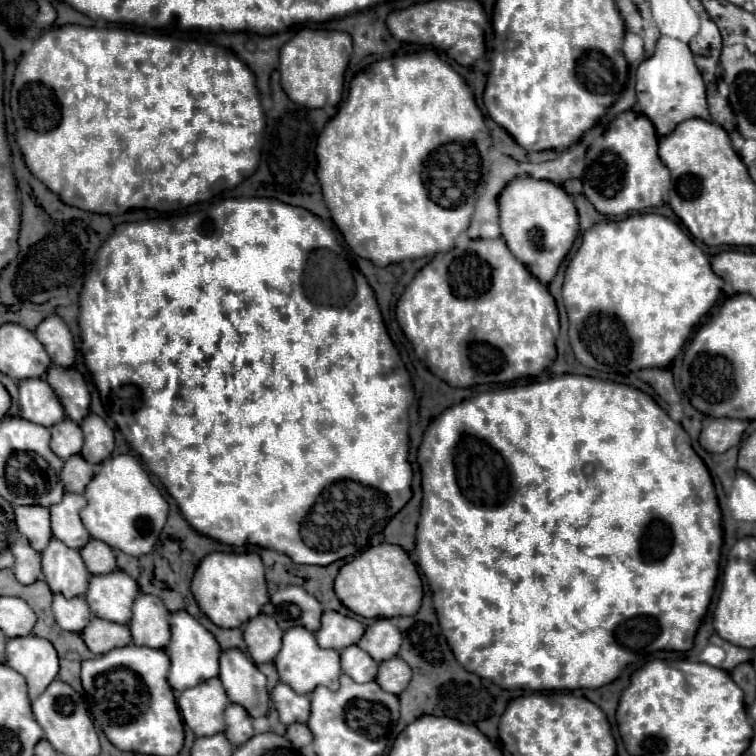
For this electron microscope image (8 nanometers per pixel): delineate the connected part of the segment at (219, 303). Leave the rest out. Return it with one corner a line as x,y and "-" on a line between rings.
223,199
196,215
120,223
106,239
98,261
106,261
106,267
94,267
90,271
79,298
80,350
84,353
86,367
94,383
98,381
100,397
114,399
116,409
112,411
118,414
111,414
111,417
118,429
134,443
132,449
160,479
186,521
200,535
230,546
256,545
274,549
286,553
294,563
330,565
358,553
362,545
366,547
368,539
380,533
408,503
412,497
412,469
408,463
407,413
414,397
410,377
386,331
374,291
370,285
364,291
366,283
354,279
352,261
336,241
334,231
322,219
278,199

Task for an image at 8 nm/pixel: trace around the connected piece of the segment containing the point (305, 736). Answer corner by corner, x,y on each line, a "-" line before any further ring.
302,723
290,725
286,737
290,739
290,743
292,743
296,749
302,749
302,747
306,747
306,745
312,743
312,733
310,733
310,729
308,729
306,725
302,725

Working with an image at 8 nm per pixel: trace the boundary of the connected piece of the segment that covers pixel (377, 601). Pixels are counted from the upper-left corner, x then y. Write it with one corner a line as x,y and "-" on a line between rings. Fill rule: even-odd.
390,543
370,547
350,563
342,565
334,581
334,591
352,613
368,619
400,615
410,617
420,609
422,603
422,581
416,565
402,547

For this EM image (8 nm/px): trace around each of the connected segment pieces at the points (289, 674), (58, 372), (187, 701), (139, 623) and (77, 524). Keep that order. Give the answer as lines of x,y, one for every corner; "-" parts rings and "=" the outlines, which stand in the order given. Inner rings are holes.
302,627
288,629
282,637
282,649
278,657
274,659
280,681
290,685
296,693
310,693
318,685
326,685
328,689
338,689
338,677
340,677
340,653
334,649
320,649
316,645
314,633
=
50,365
46,381
56,391
66,415
74,423
80,423
88,415
88,405
90,405
90,393
84,377
72,367
58,369
58,365
=
218,677
182,691
178,699
182,719
194,731
196,737
222,733
226,729
224,723
226,705
228,697
=
140,593
132,607
132,641
134,645
144,645
152,649
164,649
170,641
168,611
164,603
154,595
=
64,493
64,499
58,505
50,507
54,537
72,549
82,549
90,541
90,535
80,521
80,509
84,505
84,495

